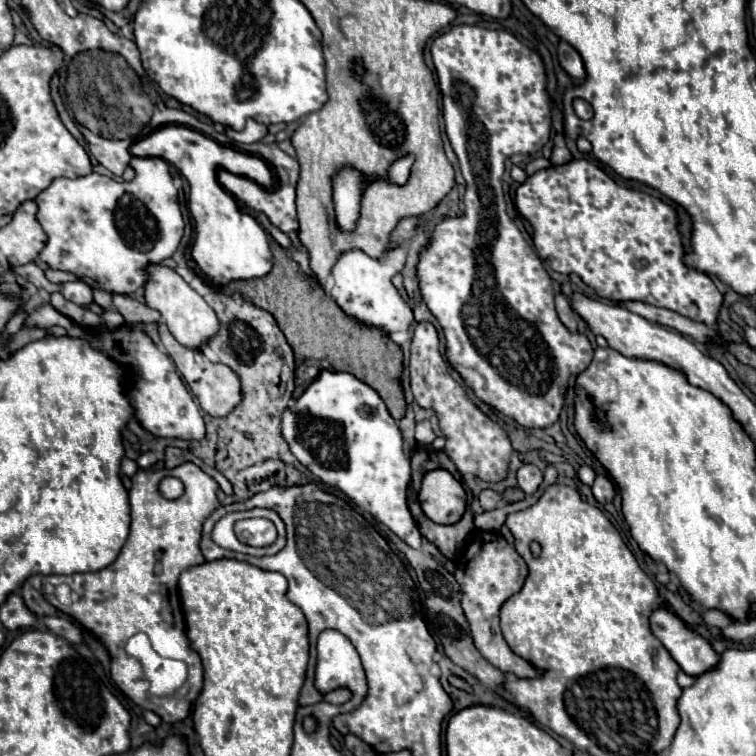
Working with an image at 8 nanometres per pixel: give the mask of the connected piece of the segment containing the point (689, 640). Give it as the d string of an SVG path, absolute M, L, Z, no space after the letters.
M658 607L650 615L650 627L684 673L702 675L718 663L718 653L710 643L688 629L670 607Z

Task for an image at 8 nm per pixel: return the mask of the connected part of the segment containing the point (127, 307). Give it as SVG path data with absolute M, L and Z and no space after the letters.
M112 295L114 307L124 317L126 325L144 325L144 323L158 323L160 313L150 309L146 303L138 303L128 295Z

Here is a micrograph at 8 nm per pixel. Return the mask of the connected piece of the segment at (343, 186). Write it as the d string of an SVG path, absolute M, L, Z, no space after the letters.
M346 165L344 169L336 171L332 183L332 203L334 203L334 215L336 215L336 225L342 231L354 231L356 221L360 217L360 203L362 195L368 187L370 181L380 179L380 177L368 177L360 173L356 167Z

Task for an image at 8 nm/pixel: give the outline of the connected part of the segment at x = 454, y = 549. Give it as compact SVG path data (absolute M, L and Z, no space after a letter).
M410 501L410 511L412 511L412 515L414 515L422 535L430 543L434 543L448 559L454 559L458 555L458 549L462 547L462 543L466 541L468 533L474 527L472 511L466 511L466 515L458 523L454 523L454 525L438 525L438 523L428 521L428 517L420 509L418 501Z

